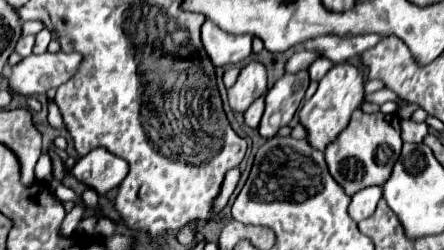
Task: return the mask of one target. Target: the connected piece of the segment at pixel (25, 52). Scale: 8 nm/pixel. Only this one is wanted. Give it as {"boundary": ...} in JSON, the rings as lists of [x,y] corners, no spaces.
{"boundary":[[[22,36],[16,44],[16,52],[24,58],[24,56],[30,56],[32,54],[32,48],[34,48],[34,36]]]}

